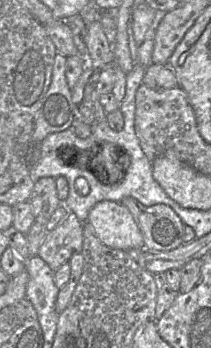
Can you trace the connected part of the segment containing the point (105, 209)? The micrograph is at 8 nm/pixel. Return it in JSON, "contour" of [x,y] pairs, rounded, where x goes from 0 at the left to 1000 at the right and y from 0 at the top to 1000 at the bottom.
{"contour":[[[464,580],[408,635],[441,649],[455,678],[507,710],[588,721],[682,716],[678,681],[630,618],[569,580]]]}

